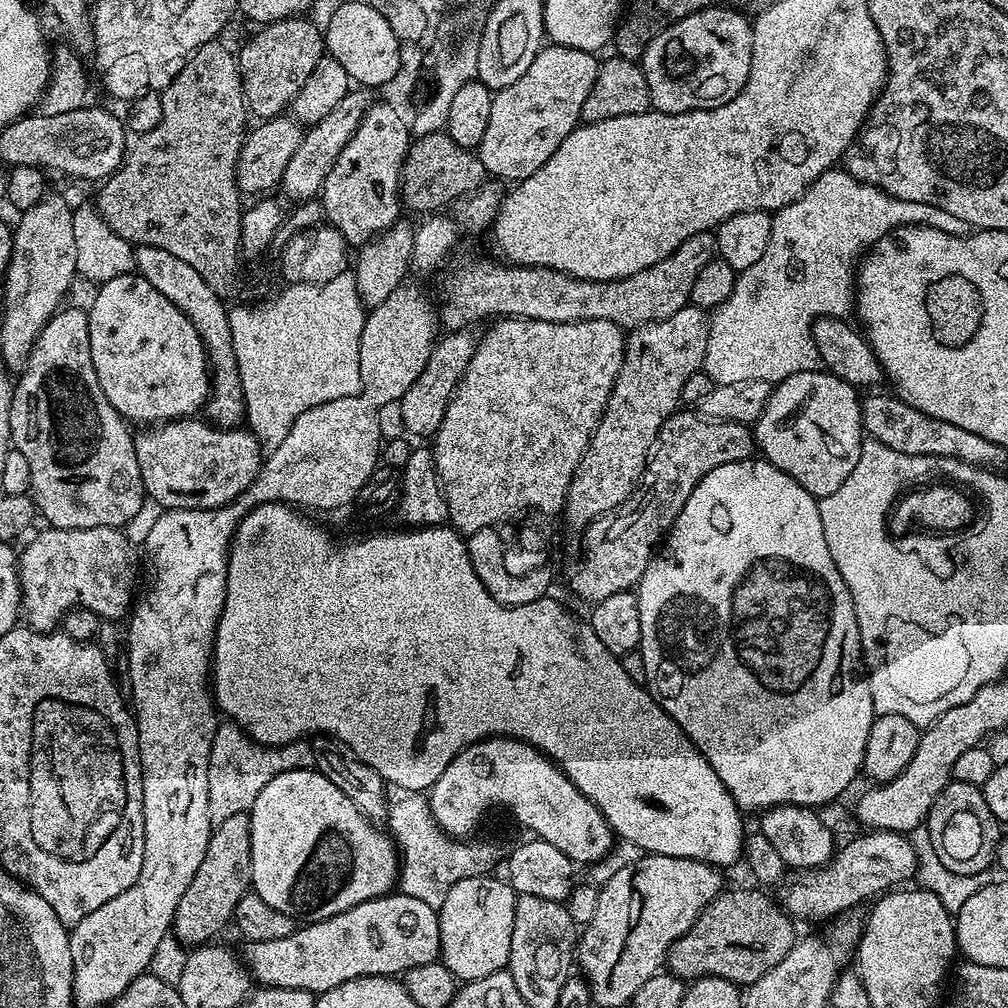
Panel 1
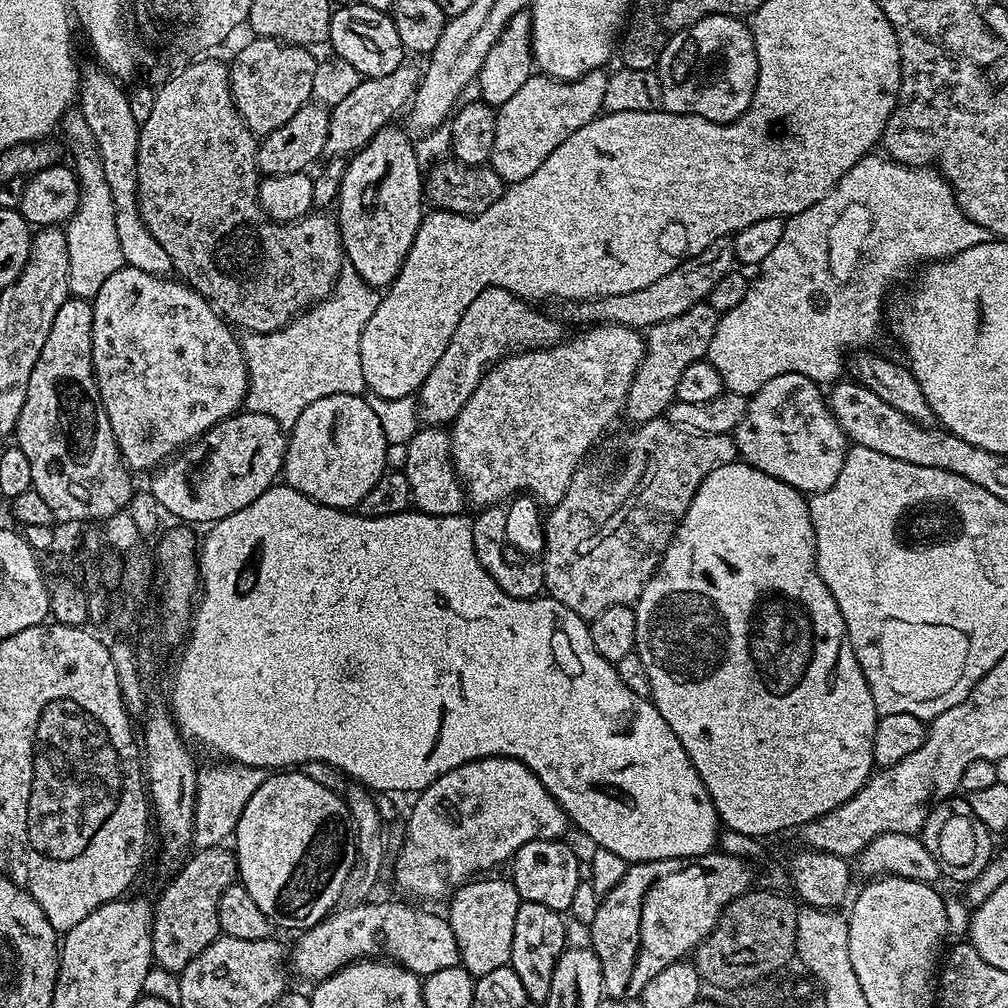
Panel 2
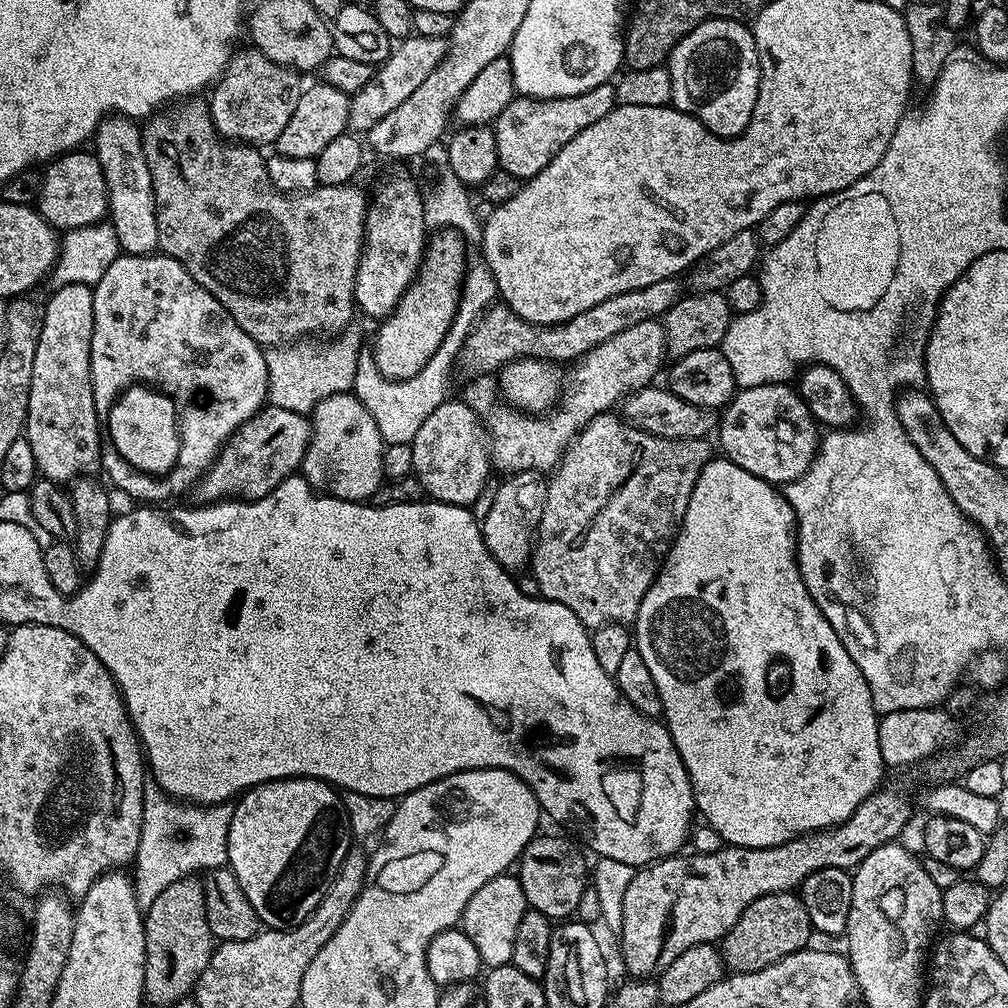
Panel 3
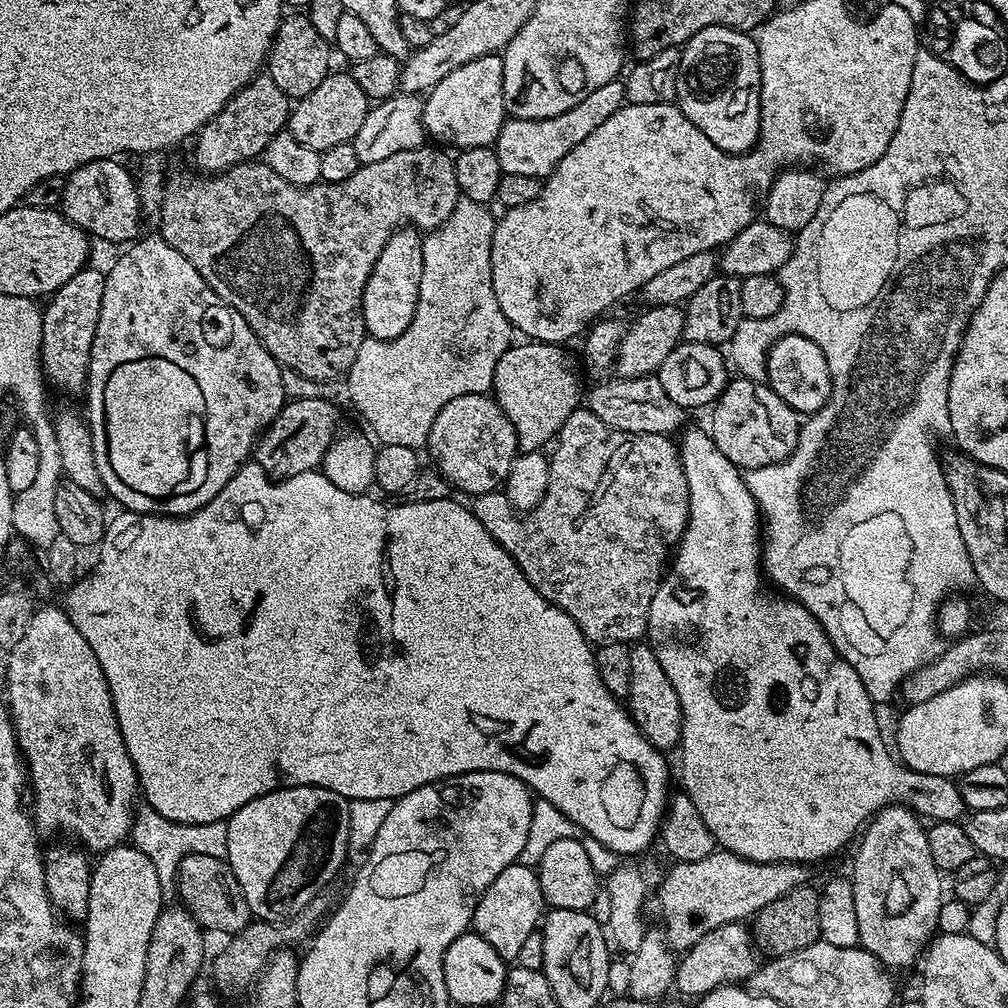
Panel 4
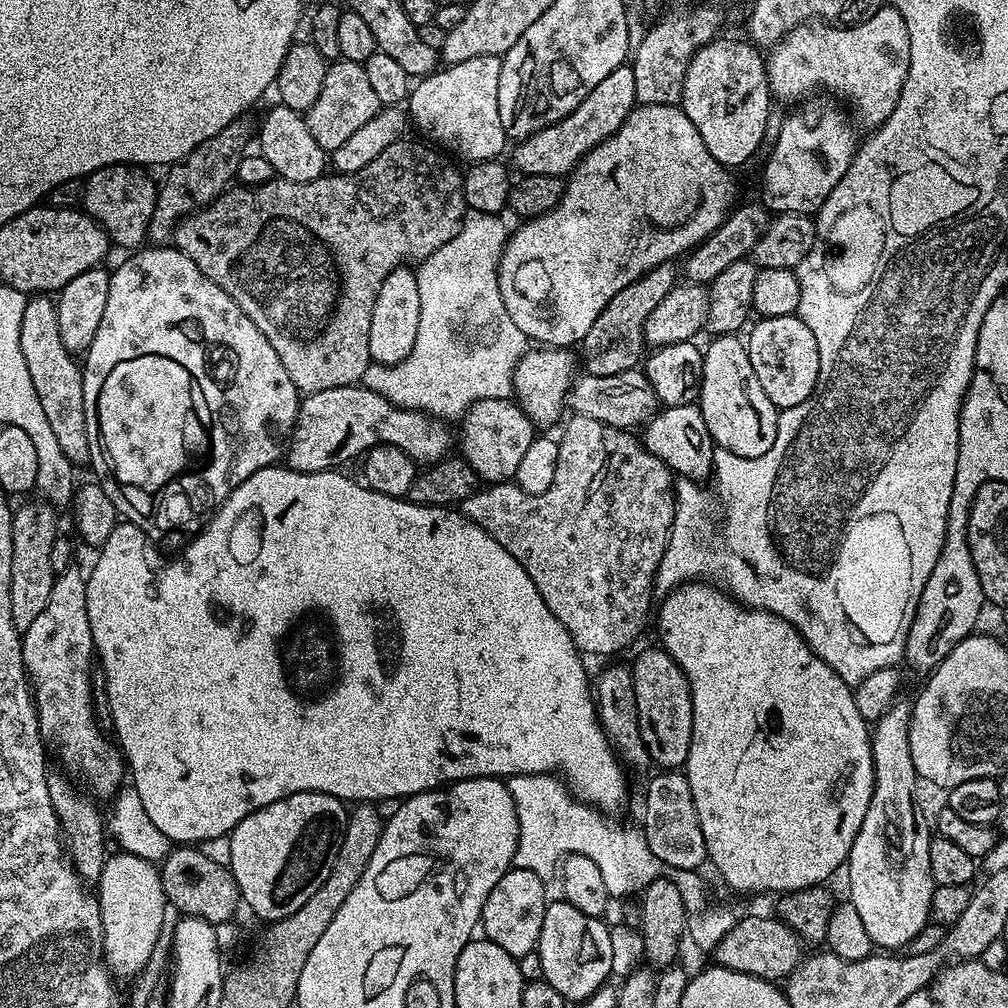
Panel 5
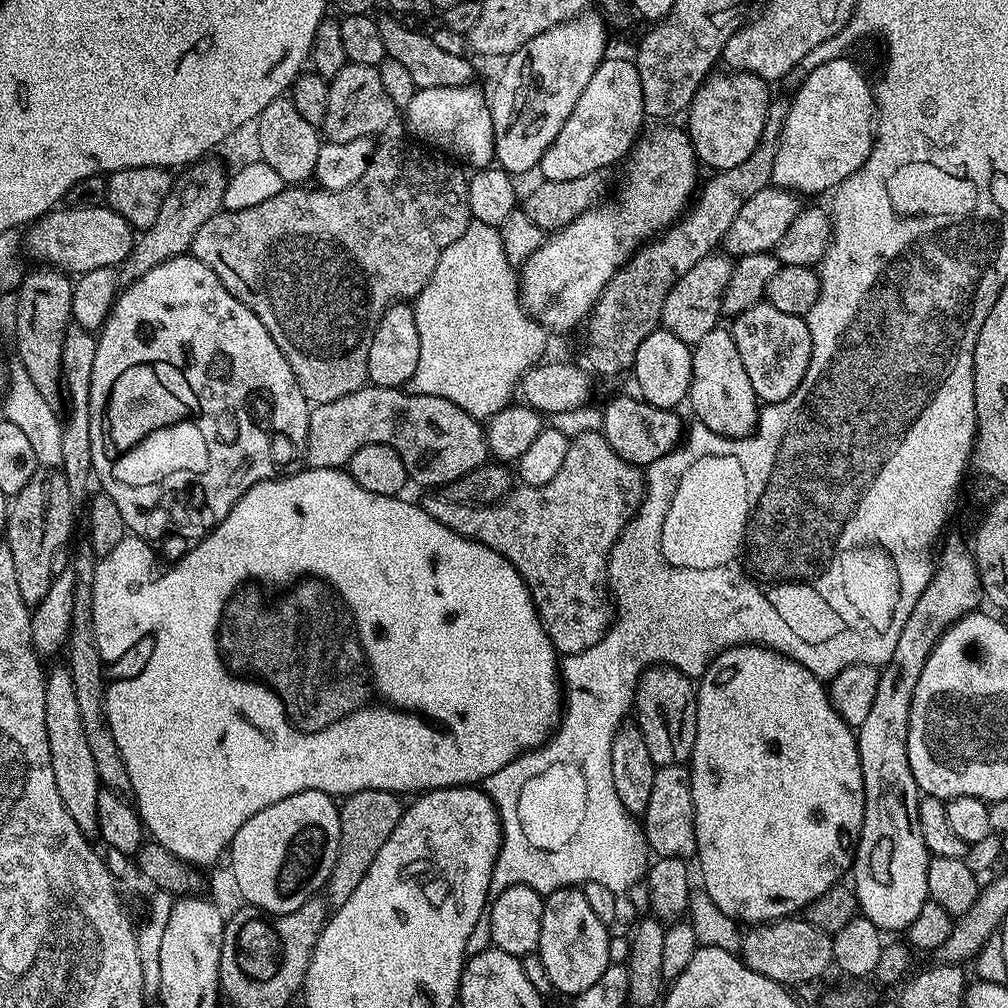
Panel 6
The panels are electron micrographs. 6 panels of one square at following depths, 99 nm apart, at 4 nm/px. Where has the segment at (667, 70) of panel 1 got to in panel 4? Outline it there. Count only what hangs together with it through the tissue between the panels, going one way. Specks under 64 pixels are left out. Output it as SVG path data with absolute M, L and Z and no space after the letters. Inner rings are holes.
M710 26L683 45L680 73L676 75L678 107L702 134L706 134L706 138L710 138L710 142L714 142L714 146L727 152L747 152L755 148L760 139L760 70L756 42L749 33L726 26Z

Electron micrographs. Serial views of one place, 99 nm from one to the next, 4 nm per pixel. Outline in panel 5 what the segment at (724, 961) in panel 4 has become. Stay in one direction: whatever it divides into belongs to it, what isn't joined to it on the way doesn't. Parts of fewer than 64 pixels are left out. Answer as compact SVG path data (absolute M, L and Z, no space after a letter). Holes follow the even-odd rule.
M775 915L740 916L729 933L718 942L714 957L721 968L729 968L742 974L757 976L773 982L787 981L788 976L802 959L802 941Z

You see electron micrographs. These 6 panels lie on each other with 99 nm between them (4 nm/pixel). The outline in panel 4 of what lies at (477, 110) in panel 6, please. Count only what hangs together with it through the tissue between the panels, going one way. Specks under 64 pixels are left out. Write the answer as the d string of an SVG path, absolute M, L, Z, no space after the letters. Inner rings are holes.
M483 56L458 70L450 70L424 100L424 131L441 145L453 144L456 150L495 145L506 119L504 110L504 57Z

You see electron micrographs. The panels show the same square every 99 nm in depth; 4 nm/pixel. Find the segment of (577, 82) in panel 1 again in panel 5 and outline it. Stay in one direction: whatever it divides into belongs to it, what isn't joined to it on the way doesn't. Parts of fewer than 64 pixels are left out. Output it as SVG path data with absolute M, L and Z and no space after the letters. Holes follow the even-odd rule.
M625 63L618 66L618 70L606 74L606 78L602 78L602 82L598 82L598 86L594 86L594 90L590 90L590 94L586 94L586 98L582 98L580 105L566 118L562 118L558 123L546 126L533 136L527 136L525 140L519 141L515 145L516 153L513 154L511 163L514 168L514 163L516 163L517 173L526 176L567 177L583 156L590 150L594 150L594 146L598 146L603 140L610 138L610 134L614 134L618 130L618 126L622 126L622 122L626 122L626 118L635 107L637 107L637 103L634 94L634 70Z

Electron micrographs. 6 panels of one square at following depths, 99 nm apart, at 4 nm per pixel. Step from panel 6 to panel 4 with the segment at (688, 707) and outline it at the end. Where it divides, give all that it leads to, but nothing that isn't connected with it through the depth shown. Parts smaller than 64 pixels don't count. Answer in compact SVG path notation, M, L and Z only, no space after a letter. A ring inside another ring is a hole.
M636 642L630 647L630 690L626 697L626 707L632 721L656 748L669 750L679 745L682 706L678 702L678 694L674 694L674 686L670 686L670 678L666 678L666 670L662 670L662 662L658 662L654 650L647 642Z

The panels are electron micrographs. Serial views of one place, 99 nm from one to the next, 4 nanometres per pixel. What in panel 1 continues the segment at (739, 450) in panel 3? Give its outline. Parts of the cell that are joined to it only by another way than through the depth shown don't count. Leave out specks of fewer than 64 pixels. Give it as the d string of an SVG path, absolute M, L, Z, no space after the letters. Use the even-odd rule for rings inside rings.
M827 370L790 374L773 387L772 396L756 419L755 447L763 459L790 474L790 478L794 478L794 482L798 482L798 486L802 486L811 496L819 498L834 494L834 490L838 490L838 486L850 478L850 470L858 466L858 454L866 439L861 403L861 393L853 385Z

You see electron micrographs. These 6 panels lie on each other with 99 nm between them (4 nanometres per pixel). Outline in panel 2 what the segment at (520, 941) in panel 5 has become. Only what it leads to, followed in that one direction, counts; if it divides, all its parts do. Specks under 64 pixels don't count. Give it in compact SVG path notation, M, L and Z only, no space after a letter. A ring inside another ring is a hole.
M472 878L460 885L451 893L447 901L448 912L446 919L450 930L454 930L454 942L458 942L460 951L460 964L474 978L479 978L490 974L490 970L509 967L510 950L514 942L514 917L518 915L518 906L521 898L517 894L511 879L504 880L484 880L488 878Z

